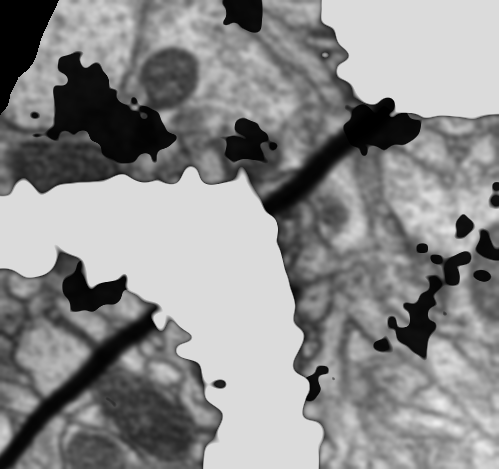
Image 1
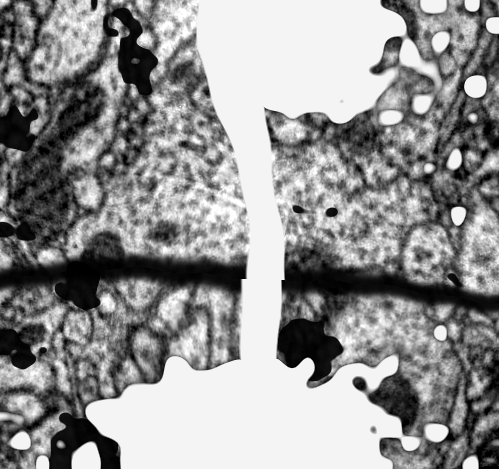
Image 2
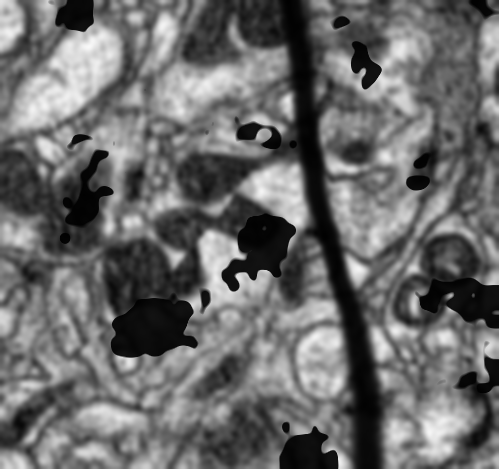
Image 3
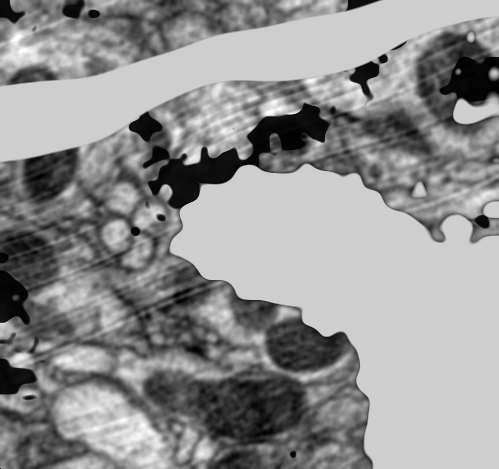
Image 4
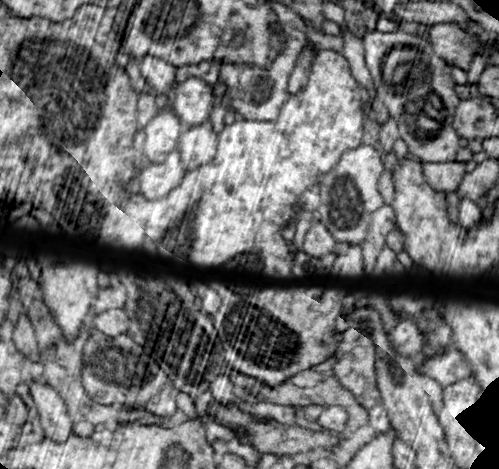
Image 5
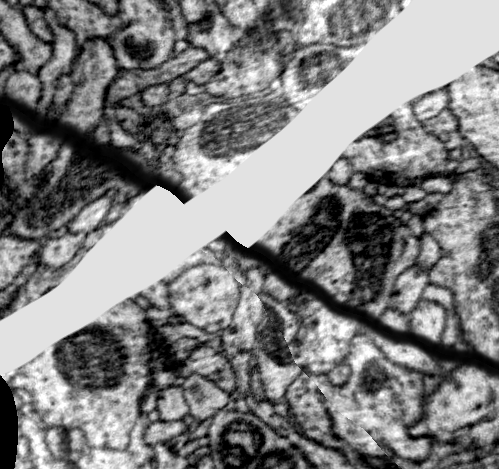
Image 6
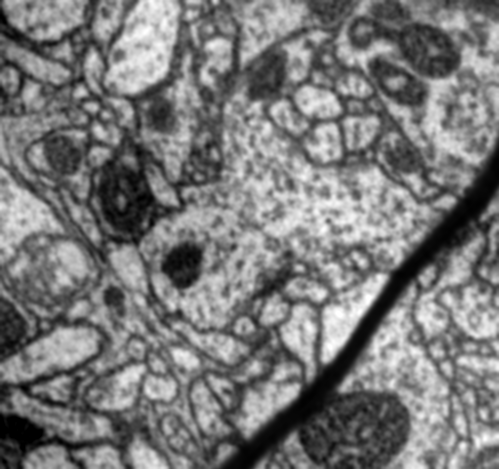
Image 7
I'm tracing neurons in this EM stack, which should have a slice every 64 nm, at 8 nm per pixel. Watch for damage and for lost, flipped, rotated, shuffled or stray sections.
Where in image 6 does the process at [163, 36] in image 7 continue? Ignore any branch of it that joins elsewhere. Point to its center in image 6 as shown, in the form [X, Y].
[492, 118]

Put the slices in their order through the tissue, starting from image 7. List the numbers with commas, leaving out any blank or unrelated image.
7, 2, 1, 4, 5, 3, 6

